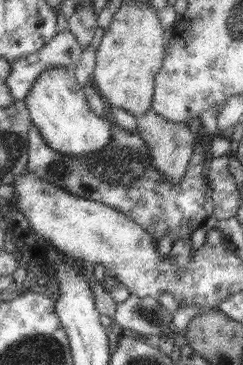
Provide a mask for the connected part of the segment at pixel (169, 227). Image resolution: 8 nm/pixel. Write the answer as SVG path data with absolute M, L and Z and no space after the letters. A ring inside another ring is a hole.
M111 125L109 147L101 149L91 157L67 157L53 151L44 141L37 126L29 132L29 171L39 179L63 188L65 192L96 200L107 207L121 212L125 217L141 226L158 242L163 235L169 235L172 241L190 238L192 231L206 219L203 210L203 194L208 185L203 177L205 155L200 140L193 147L189 167L179 185L167 185L161 175L153 169L151 157L146 145L136 135Z

